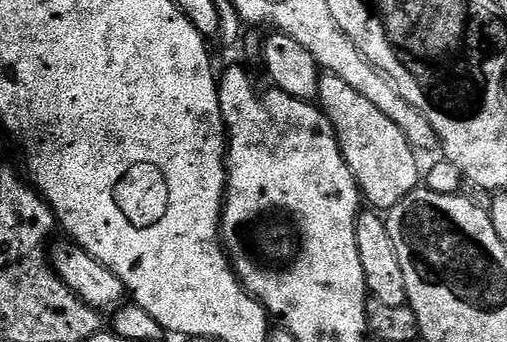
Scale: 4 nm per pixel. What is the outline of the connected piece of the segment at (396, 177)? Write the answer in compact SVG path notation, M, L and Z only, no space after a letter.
M329 74L323 75L319 79L316 100L322 113L330 119L330 125L334 128L344 162L348 162L358 183L358 191L361 192L363 201L371 209L389 210L395 208L405 196L412 194L415 188L419 187L419 153L408 142L408 138L404 138L404 133L397 128L396 122L392 122L392 118L387 118L378 107L372 102L368 102L368 98L364 98L358 91L352 90L352 86L348 86L348 82L344 82L344 78L336 78Z

